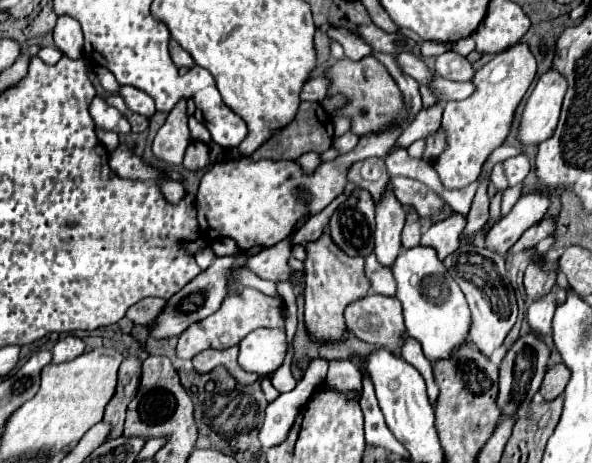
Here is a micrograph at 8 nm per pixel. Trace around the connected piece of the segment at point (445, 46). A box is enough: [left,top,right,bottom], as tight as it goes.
[421,41,451,57]

